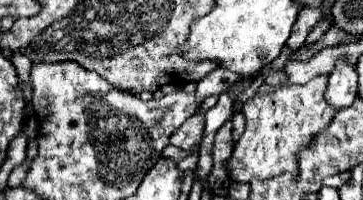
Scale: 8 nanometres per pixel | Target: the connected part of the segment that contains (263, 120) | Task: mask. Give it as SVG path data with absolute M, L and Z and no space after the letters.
M268 66L264 68L264 72L264 82L274 86L276 90L270 94L256 92L254 98L242 106L246 128L234 146L232 158L228 160L228 176L232 182L238 184L250 184L254 178L266 180L286 172L296 176L298 152L308 148L314 136L326 130L334 118L332 106L324 100L328 76L314 78L304 86L292 86L290 82L286 82L284 72L272 72Z

